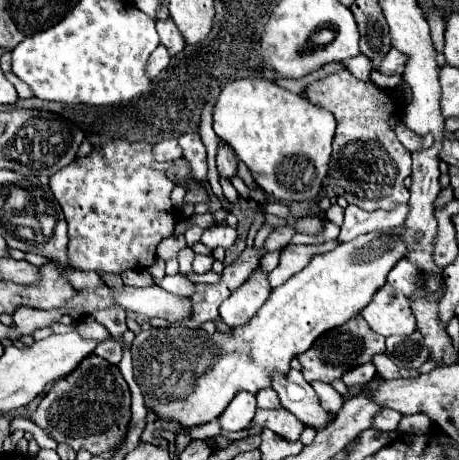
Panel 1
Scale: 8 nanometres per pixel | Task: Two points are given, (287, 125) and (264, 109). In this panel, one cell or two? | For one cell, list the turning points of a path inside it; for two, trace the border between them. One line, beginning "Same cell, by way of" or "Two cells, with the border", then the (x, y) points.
Same cell, by way of (278, 114)

